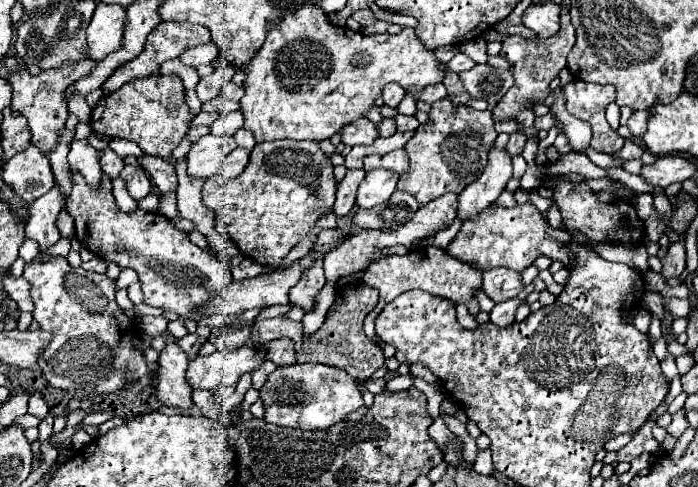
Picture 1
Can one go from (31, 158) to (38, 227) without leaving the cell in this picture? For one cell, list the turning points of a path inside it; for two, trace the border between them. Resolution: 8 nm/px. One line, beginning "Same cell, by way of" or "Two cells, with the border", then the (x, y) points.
Two cells, with the border (28, 205), (31, 205), (35, 200), (38, 200), (41, 196), (43, 196), (43, 194), (49, 192), (51, 188), (56, 187)

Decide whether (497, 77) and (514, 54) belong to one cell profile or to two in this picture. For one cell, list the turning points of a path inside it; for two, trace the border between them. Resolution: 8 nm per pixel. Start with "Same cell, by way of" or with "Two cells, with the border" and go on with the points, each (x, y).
Two cells, with the border (495, 106), (514, 84), (513, 75), (512, 72), (509, 72), (509, 69)

